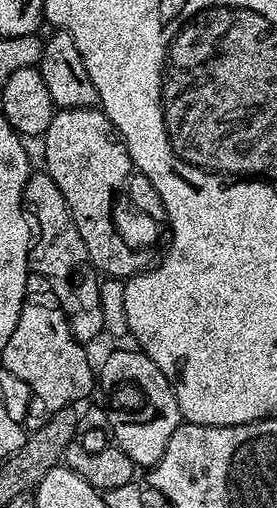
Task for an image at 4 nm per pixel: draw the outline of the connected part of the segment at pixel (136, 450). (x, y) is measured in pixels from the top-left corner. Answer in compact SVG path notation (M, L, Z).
M129 347L112 353L102 368L100 364L100 380L106 384L122 384L114 396L122 408L109 409L108 412L108 428L114 431L113 443L124 450L139 469L149 470L164 458L168 438L172 438L179 424L183 423L182 411L178 409L172 381L164 378L164 370L160 370L146 352Z

